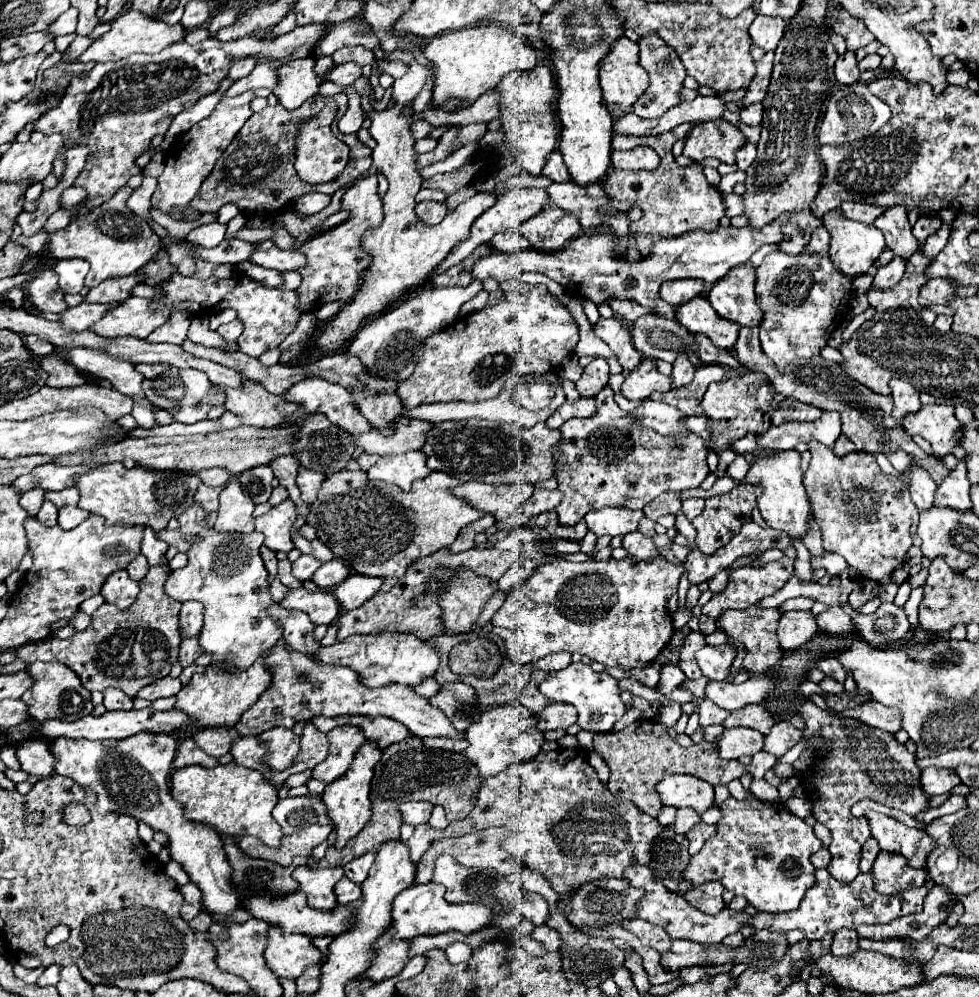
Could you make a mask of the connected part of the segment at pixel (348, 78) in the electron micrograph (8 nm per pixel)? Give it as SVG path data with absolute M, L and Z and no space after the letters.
M349 62L349 64L341 64L341 66L335 66L329 74L327 74L327 80L335 82L335 84L353 84L357 78L361 76L361 66L355 64L355 62Z

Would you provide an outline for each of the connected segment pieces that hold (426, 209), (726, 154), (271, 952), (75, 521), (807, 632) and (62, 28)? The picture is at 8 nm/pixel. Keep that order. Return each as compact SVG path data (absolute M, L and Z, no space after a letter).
M425 200L425 202L419 202L415 206L415 212L417 216L427 222L427 224L439 224L445 214L447 214L447 204L445 202L433 202L433 200Z
M725 118L697 122L685 140L683 154L695 162L703 158L719 158L725 164L735 164L735 152L747 142L743 132Z
M279 926L269 928L269 944L265 950L269 968L279 978L299 978L309 966L321 964L323 954L305 934L287 934Z
M65 506L65 508L59 510L59 526L63 530L73 530L83 520L87 520L87 516L89 516L87 510L81 510L77 506Z
M783 612L777 628L779 644L785 652L797 650L807 644L817 630L813 628L813 614L807 612Z
M70 7L66 12L61 14L58 19L51 24L47 31L53 33L55 36L67 35L74 33L77 26L78 10Z

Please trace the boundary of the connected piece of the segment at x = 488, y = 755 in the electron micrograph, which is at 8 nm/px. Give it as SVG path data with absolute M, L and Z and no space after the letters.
M511 702L487 710L479 722L469 726L465 740L469 742L465 756L479 768L481 778L491 778L511 764L529 762L541 752L541 744L545 742L543 732L539 732L535 726L533 712L529 712L521 702Z

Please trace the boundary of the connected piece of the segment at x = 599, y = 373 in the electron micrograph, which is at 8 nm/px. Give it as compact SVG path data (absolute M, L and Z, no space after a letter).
M597 356L593 358L591 364L583 368L583 374L577 382L577 390L583 398L591 398L607 384L607 380L609 380L609 364L603 356Z

